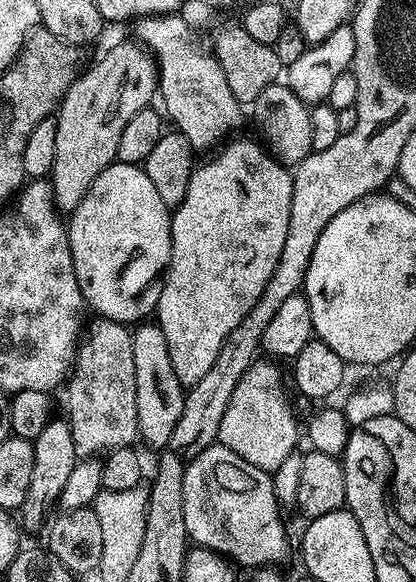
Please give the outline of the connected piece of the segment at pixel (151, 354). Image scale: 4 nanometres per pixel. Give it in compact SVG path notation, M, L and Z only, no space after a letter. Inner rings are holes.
M145 321L133 331L131 349L135 353L135 409L140 442L156 449L168 448L171 432L183 413L186 388L182 387L167 353L167 337L163 337L156 322Z

